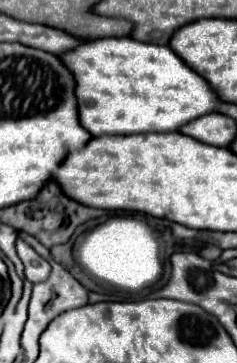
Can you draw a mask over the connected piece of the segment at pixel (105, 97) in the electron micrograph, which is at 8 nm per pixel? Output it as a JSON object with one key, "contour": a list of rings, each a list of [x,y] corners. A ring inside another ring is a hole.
{"contour":[[[100,38],[82,42],[72,50],[58,54],[64,66],[72,72],[78,104],[78,120],[84,130],[92,136],[104,134],[140,134],[140,132],[174,132],[186,122],[210,114],[220,104],[218,96],[212,92],[208,82],[200,78],[194,70],[184,66],[184,62],[168,48],[158,44],[144,44],[132,38]]]}

